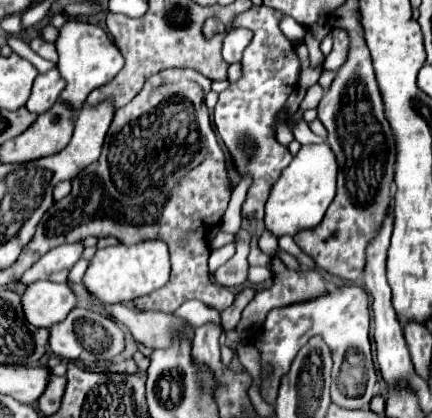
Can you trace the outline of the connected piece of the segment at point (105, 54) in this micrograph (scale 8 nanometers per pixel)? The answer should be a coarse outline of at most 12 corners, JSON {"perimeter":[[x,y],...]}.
{"perimeter":[[67,19],[55,47],[75,109],[123,57],[101,27]]}

